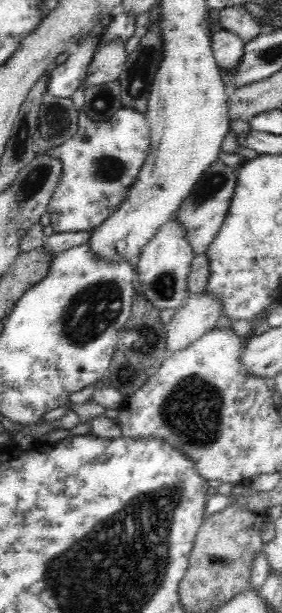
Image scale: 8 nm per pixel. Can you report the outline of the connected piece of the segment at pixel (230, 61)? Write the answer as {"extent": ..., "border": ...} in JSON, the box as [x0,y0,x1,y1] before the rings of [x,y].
{"extent":[211,30,245,71],"border":[[[220,30],[211,35],[211,50],[217,65],[223,71],[235,71],[243,59],[245,42],[233,32]]]}

